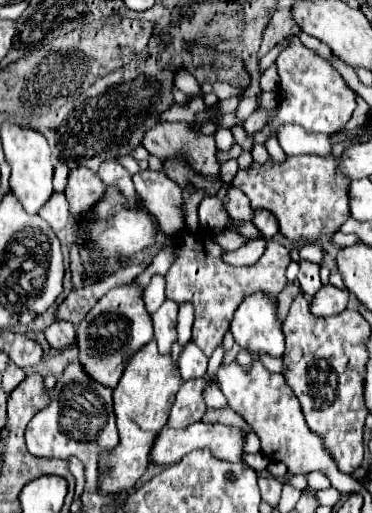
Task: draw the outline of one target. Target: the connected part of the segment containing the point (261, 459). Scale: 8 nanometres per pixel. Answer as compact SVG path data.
M261 453L257 454L244 454L243 462L247 465L250 465L255 471L266 469L271 459L262 455Z

